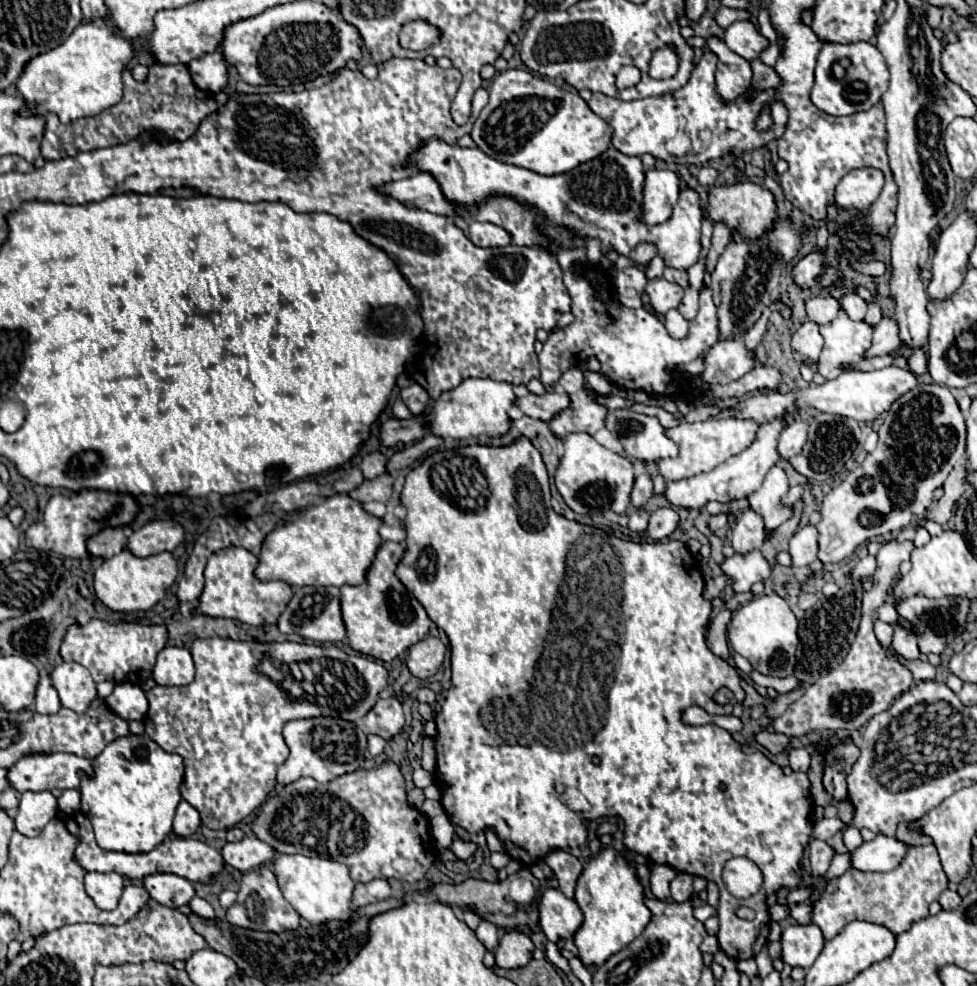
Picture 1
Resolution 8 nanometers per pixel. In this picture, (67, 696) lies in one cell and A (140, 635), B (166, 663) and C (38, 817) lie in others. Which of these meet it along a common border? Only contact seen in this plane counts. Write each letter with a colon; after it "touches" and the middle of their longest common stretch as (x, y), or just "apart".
A: touches (82, 666)
B: apart
C: apart

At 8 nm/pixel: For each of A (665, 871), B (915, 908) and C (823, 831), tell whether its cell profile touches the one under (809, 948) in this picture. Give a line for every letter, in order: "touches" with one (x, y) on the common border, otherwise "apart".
A: apart
B: touches (820, 928)
C: apart

